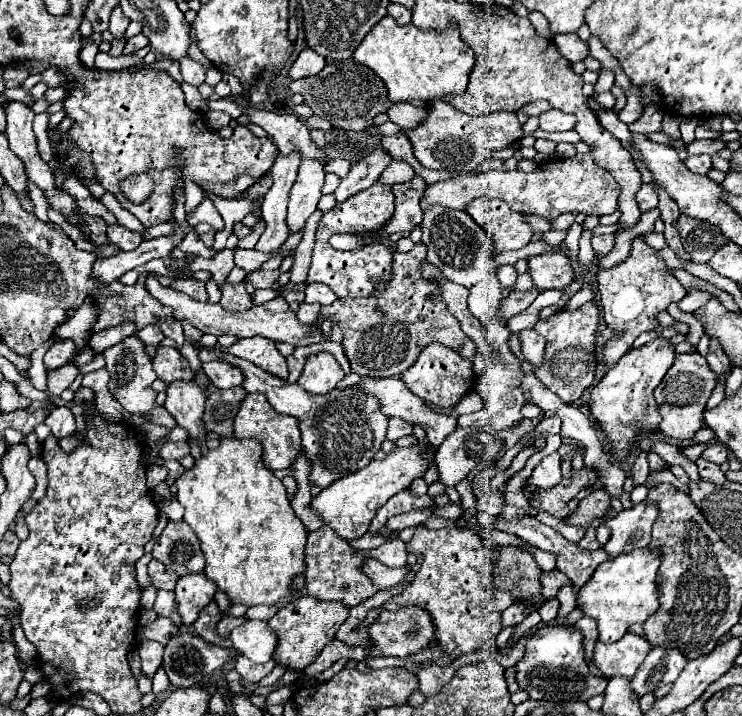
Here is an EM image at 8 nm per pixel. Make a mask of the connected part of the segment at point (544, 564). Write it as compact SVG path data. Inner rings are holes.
M532 548L532 552L534 552L534 560L538 562L538 566L540 566L544 572L548 572L548 570L554 570L554 566L556 566L554 554L550 554L550 552L544 552L544 550L538 550L538 548Z

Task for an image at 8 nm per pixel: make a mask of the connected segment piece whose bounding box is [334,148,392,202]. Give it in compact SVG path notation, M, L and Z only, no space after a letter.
M372 148L370 154L362 156L362 160L356 160L348 172L348 176L340 182L338 194L334 192L338 202L344 202L346 198L370 188L384 168L388 168L392 162L392 156L384 148Z

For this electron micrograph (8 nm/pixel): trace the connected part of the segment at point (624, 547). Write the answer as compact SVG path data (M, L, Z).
M636 504L628 510L614 514L612 508L606 512L606 526L610 528L612 536L606 542L604 550L610 558L626 554L634 548L646 548L650 542L650 528L658 516L658 508L654 504Z

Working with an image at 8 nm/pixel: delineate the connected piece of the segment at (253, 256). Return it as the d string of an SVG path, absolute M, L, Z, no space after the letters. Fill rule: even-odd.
M234 248L234 264L240 266L240 268L244 268L244 270L250 274L250 272L258 270L262 262L266 262L266 260L274 258L276 254L280 254L280 250L282 250L282 248L278 248L278 250L274 250L270 256L266 256L264 252L258 252L258 250L254 250L254 248L252 248L252 250Z

